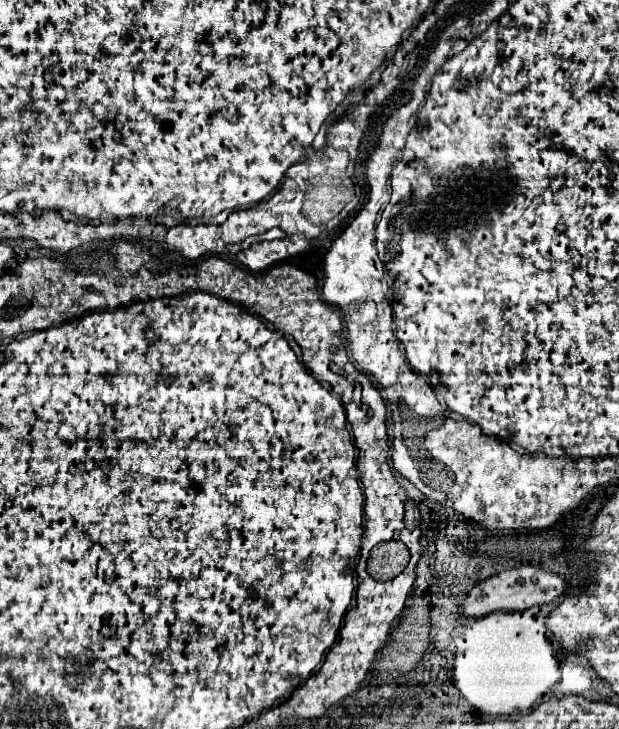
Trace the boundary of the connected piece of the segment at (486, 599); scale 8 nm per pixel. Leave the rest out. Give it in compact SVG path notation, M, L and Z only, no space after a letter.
M526 566L526 568L514 568L514 570L506 570L500 572L484 582L478 582L470 594L462 600L460 604L460 616L462 618L482 618L490 612L496 610L506 610L506 612L516 612L516 610L528 610L532 606L538 604L548 604L554 602L556 598L560 598L564 592L568 590L568 584L562 576L554 574L554 572L546 572L534 566Z

